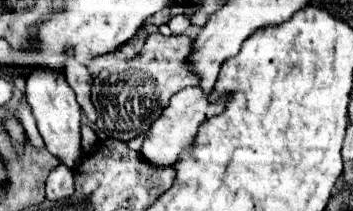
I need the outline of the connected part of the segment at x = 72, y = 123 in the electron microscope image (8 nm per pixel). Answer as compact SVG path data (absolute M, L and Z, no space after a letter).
M36 68L26 78L26 100L32 108L32 114L38 122L40 136L44 138L46 148L60 158L62 164L74 168L78 166L82 144L80 144L80 104L76 102L76 94L66 82L66 76L60 72L52 72L46 68Z

